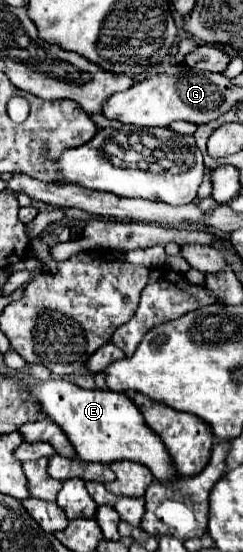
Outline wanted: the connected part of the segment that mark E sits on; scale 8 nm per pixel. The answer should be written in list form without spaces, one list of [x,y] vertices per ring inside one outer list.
[[[53,378],[39,384],[29,384],[27,390],[39,400],[41,414],[55,420],[63,428],[81,460],[103,464],[111,464],[115,460],[131,460],[147,466],[163,484],[179,480],[179,474],[173,466],[171,456],[167,454],[163,440],[155,436],[155,432],[147,426],[143,414],[135,408],[133,400],[129,400],[123,392],[83,390],[73,382]]]

